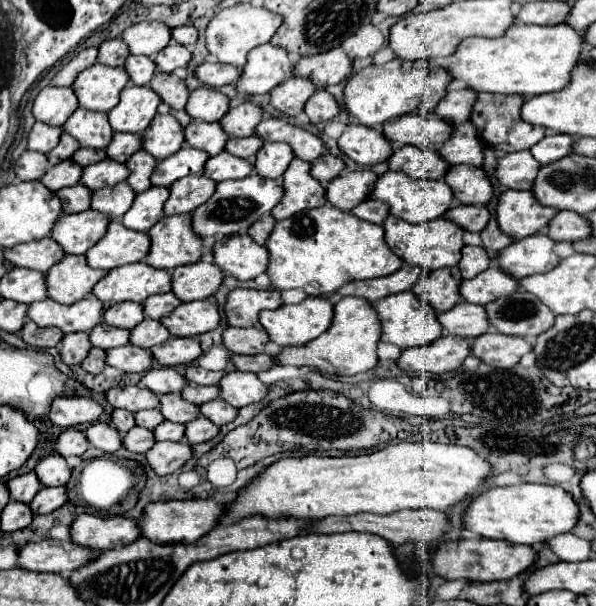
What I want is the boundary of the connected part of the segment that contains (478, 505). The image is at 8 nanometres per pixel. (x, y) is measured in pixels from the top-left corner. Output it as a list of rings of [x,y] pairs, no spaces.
[[[521,483],[511,487],[491,487],[473,497],[463,513],[463,525],[475,535],[487,539],[505,539],[511,543],[533,545],[571,531],[577,523],[577,515],[577,503],[561,487]]]

